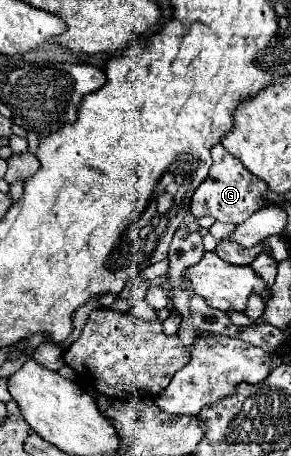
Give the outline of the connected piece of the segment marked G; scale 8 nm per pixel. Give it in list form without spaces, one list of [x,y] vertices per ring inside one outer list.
[[[216,145],[212,147],[212,167],[210,167],[210,175],[208,179],[196,189],[196,195],[192,195],[192,203],[190,203],[190,211],[194,217],[206,217],[212,215],[218,221],[224,223],[244,223],[256,209],[260,209],[260,205],[270,205],[268,201],[262,199],[262,195],[268,191],[268,187],[264,185],[264,181],[256,179],[252,173],[248,173],[248,169],[236,159],[232,157],[224,147]]]

